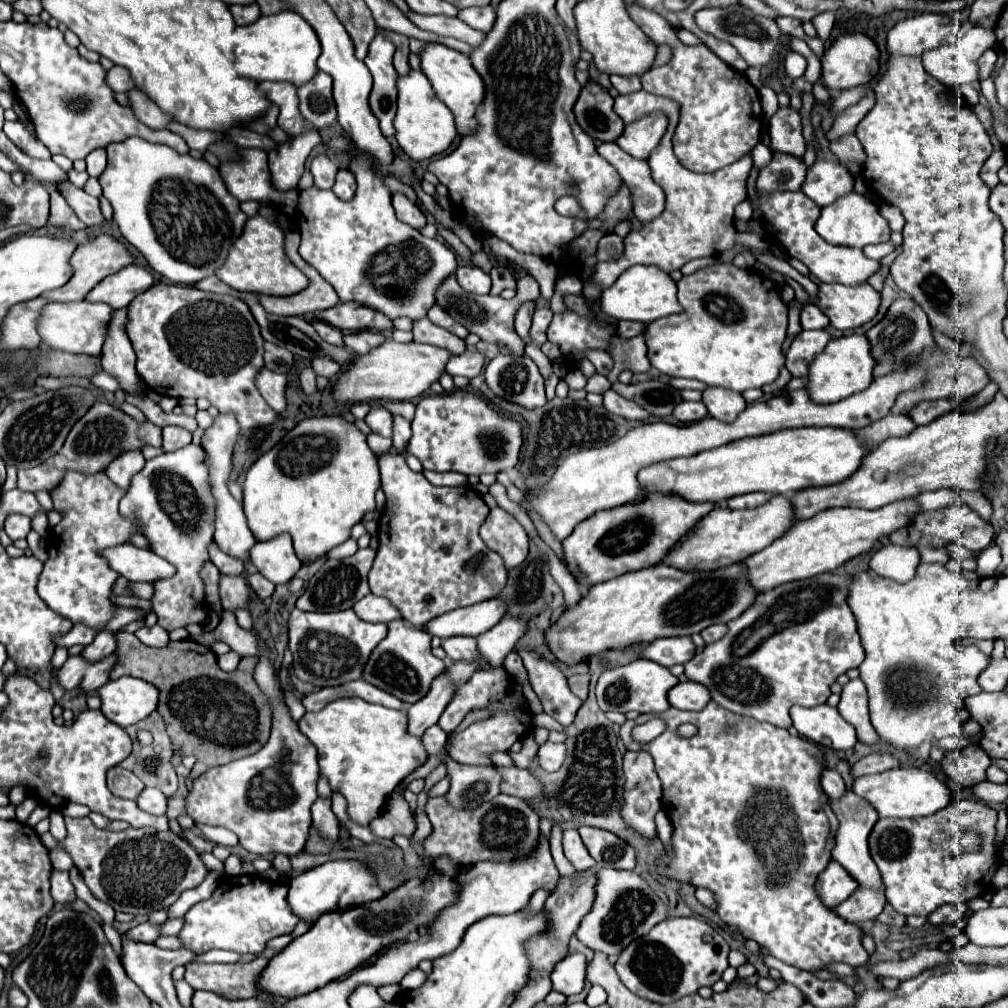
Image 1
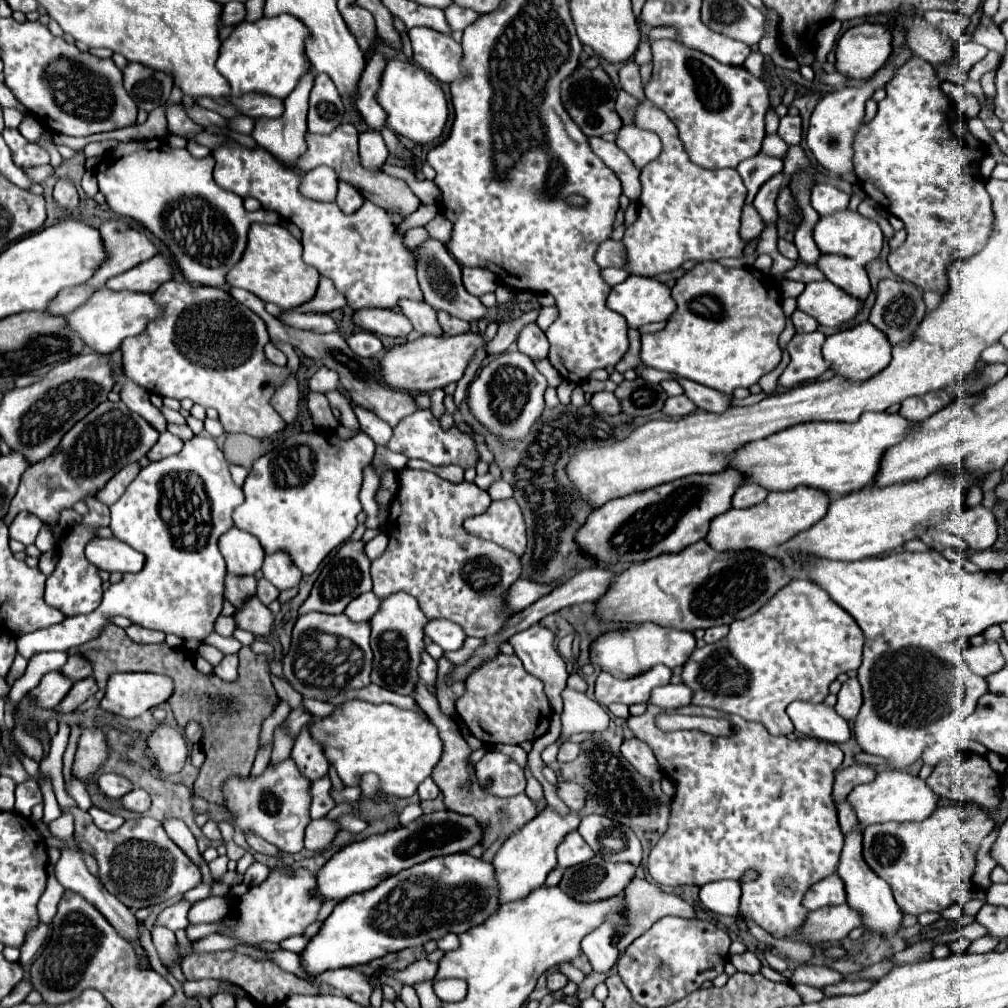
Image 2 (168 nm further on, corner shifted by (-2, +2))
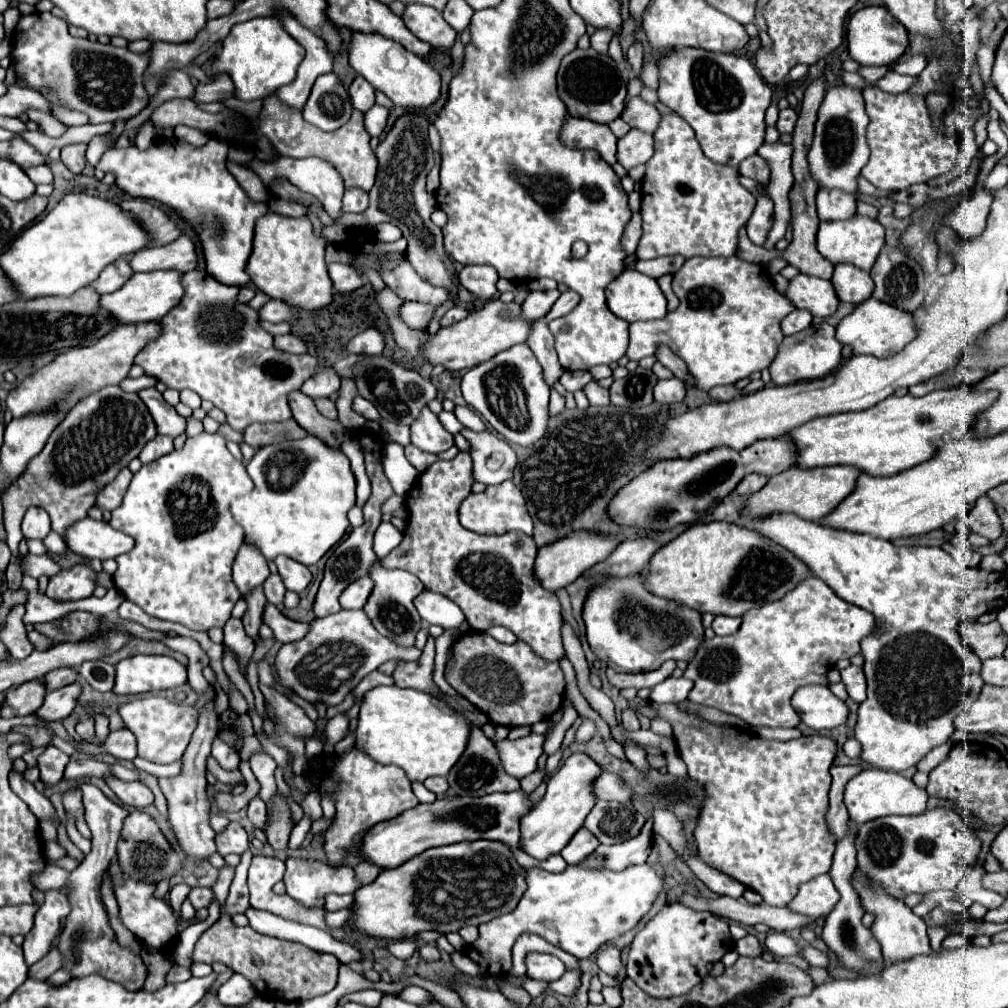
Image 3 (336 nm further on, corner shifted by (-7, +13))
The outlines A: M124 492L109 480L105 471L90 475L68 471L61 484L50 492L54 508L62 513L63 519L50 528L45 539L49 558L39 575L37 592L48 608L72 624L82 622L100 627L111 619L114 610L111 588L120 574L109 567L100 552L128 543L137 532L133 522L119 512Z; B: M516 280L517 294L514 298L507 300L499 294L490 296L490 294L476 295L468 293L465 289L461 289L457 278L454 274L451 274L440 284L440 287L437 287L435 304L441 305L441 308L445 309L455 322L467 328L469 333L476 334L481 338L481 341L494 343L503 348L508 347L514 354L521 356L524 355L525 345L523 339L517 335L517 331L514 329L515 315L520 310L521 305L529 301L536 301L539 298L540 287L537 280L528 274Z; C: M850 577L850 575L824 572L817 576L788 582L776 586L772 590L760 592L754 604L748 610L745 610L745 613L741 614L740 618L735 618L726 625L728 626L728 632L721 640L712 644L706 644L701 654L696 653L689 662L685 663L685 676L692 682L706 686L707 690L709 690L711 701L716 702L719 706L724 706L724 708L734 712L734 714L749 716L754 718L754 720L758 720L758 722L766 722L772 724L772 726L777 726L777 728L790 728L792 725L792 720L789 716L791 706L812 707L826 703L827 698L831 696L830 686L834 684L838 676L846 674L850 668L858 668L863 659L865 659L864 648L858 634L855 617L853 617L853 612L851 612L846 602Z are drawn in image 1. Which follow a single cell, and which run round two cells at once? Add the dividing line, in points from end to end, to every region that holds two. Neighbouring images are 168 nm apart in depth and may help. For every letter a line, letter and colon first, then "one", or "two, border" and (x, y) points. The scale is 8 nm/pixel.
A: one
B: one
C: one

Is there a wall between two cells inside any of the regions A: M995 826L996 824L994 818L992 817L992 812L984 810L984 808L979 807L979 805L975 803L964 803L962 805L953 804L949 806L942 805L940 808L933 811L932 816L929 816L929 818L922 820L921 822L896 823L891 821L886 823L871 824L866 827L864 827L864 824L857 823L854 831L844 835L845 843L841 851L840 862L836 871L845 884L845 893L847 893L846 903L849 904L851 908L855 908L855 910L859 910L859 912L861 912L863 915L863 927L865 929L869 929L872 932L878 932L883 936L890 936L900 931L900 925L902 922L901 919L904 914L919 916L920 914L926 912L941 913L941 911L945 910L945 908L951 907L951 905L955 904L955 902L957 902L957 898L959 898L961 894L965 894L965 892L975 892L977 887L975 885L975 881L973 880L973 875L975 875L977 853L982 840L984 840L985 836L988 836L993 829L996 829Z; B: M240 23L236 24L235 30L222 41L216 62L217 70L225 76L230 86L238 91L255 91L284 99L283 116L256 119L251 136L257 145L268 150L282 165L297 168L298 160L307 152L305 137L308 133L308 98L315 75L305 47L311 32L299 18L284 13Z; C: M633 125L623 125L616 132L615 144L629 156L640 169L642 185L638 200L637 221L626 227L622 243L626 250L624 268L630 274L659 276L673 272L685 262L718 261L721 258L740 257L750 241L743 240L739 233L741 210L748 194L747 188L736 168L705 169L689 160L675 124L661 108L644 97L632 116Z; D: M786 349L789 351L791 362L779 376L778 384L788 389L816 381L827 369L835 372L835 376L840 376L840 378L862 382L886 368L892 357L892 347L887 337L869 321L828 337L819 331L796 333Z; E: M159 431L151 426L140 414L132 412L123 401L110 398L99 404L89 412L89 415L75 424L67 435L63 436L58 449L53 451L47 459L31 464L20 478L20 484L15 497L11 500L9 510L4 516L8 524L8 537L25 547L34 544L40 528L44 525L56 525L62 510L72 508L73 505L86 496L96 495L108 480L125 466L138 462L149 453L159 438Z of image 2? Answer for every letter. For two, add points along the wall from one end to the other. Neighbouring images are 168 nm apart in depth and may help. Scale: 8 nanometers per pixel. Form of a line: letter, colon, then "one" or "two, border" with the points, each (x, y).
A: two, border (864, 827), (861, 840), (862, 858), (888, 884), (893, 899), (902, 914)
B: two, border (311, 71), (298, 82), (284, 99)
C: two, border (633, 125), (650, 129), (658, 136), (661, 143), (658, 155), (640, 169)
D: two, border (826, 337), (821, 347), (821, 355), (830, 368)
E: two, border (44, 524), (31, 511), (21, 510), (8, 525)

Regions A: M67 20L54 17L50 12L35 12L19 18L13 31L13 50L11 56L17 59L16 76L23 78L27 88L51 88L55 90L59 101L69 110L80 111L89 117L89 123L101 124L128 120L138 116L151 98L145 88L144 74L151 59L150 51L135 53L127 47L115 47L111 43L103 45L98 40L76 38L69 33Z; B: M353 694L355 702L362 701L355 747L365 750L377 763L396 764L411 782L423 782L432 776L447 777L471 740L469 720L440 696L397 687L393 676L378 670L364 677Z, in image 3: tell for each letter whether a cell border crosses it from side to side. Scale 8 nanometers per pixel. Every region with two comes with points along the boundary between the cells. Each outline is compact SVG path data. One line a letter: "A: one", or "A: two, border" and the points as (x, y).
A: one
B: two, border (394, 684), (376, 686), (368, 690), (363, 695), (362, 700)

